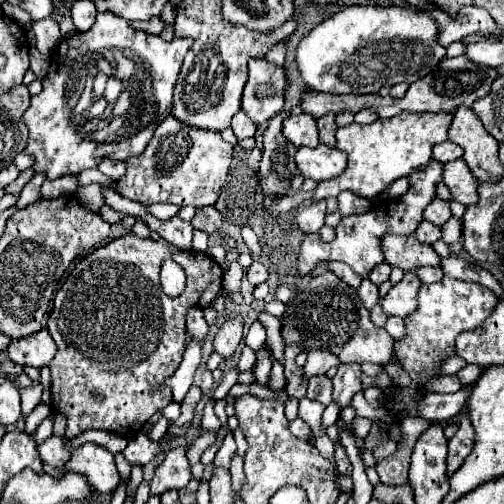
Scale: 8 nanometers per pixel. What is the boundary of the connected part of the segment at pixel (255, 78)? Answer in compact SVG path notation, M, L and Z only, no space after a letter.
M252 58L248 62L248 82L242 94L242 110L256 122L276 116L284 108L286 68L266 58Z

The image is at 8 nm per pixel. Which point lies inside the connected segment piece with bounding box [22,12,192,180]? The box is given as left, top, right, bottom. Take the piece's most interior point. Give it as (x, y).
(59, 120)

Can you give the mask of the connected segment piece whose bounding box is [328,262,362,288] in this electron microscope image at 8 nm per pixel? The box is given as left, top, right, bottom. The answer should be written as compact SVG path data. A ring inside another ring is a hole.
M328 262L328 264L330 264L330 270L332 270L336 276L340 276L346 284L350 284L352 288L356 288L356 286L362 282L362 276L356 274L348 264L344 264L344 262Z

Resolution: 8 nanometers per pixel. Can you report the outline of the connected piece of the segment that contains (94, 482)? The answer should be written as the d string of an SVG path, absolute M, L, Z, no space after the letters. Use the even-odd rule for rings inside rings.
M84 444L72 452L70 460L64 464L64 470L86 476L88 484L100 494L112 492L120 484L114 456L96 444Z

